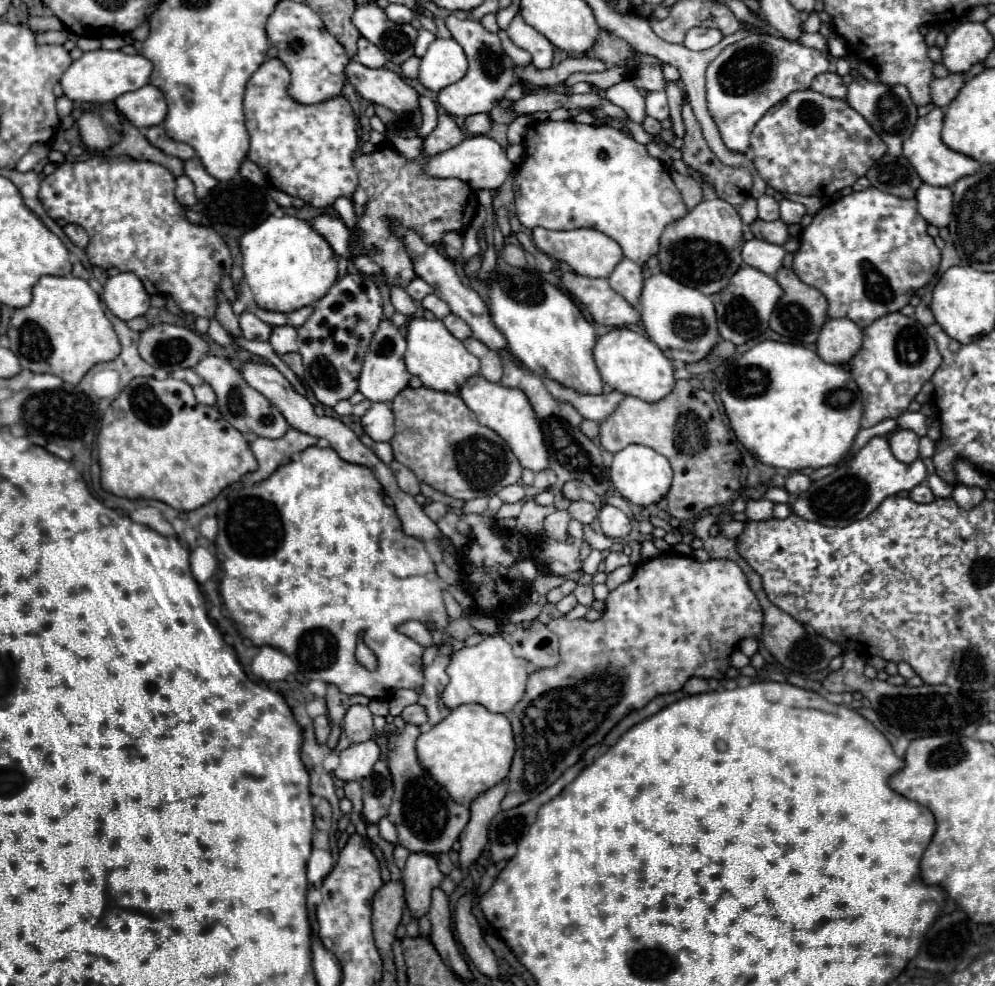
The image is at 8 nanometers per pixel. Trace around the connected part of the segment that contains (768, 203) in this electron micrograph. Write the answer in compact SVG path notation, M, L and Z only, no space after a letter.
M762 195L758 199L758 217L762 221L778 221L780 219L780 209L778 209L778 201L774 197Z

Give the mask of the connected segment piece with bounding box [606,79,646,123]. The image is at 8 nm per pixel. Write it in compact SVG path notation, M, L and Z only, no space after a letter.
M628 79L620 81L618 85L614 85L610 89L606 89L606 99L612 101L614 105L622 107L632 121L642 123L646 119L644 97L638 93L638 89L634 85L630 85Z

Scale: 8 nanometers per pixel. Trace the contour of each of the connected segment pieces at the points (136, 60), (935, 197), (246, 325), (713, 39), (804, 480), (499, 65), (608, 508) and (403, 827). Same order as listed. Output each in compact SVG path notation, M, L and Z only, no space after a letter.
M96 49L84 53L78 61L74 61L60 79L64 95L72 101L80 103L112 103L116 97L128 91L136 91L150 81L152 65L142 55L126 55L122 51Z
M922 183L916 191L918 213L934 227L946 227L952 213L952 191L950 187L934 187Z
M244 311L240 315L240 329L244 339L258 339L258 341L268 341L272 335L272 327L268 323L264 323L262 319L258 319L256 315Z
M698 27L698 29L690 29L690 33L686 33L684 45L692 51L704 51L704 49L718 45L722 39L724 39L724 35L718 29Z
M792 473L786 477L786 483L784 483L784 489L790 493L790 495L800 495L804 493L808 487L810 487L812 479L804 473Z
M456 15L446 17L446 27L450 29L452 37L462 45L466 57L468 57L468 73L454 85L448 85L438 93L438 103L454 117L468 117L476 113L490 113L502 99L506 89L516 81L514 75L514 63L504 53L500 39L486 31L480 21L472 19L460 19Z
M604 505L598 519L600 519L604 535L614 537L614 539L624 539L632 529L632 519L624 511L620 511L612 505Z
M406 725L402 731L388 733L388 769L392 773L394 783L394 797L390 807L390 821L398 829L398 845L406 847L408 851L422 851L422 853L446 853L452 849L454 841L460 837L462 829L470 821L470 809L458 805L448 791L432 779L432 775L420 765L416 755L416 739L420 735L418 725Z

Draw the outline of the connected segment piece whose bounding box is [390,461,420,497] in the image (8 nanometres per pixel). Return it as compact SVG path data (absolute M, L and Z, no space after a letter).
M392 461L392 463L390 463L390 469L392 469L394 477L396 477L398 487L400 487L404 493L408 493L408 495L412 495L412 497L420 495L420 483L418 483L418 479L414 477L414 473L410 473L410 469L406 469L404 465L398 465L398 461Z

